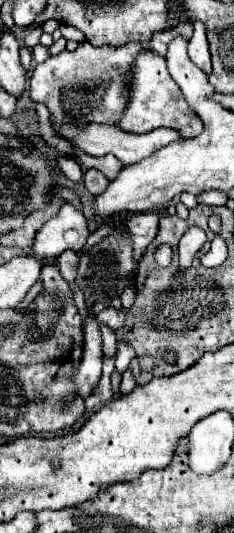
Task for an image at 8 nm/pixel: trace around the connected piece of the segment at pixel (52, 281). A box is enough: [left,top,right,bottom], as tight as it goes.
[40,265,70,293]

